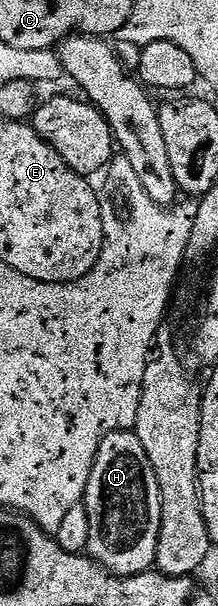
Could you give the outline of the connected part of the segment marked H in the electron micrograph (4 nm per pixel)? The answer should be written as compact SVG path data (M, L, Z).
M136 432L111 433L106 435L106 439L102 439L102 447L98 447L98 455L90 471L90 483L84 492L82 504L90 515L87 556L119 578L146 573L155 566L158 535L162 527L162 499L158 491L158 475L154 475L154 467L150 467L146 447L142 447Z

